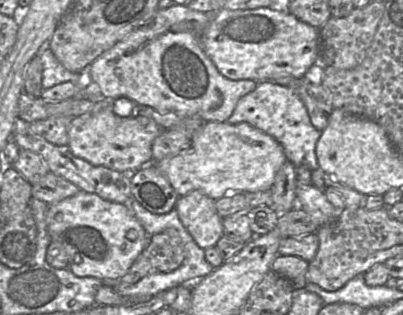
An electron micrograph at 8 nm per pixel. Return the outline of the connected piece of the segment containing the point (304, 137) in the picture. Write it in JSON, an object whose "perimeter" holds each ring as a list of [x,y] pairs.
{"perimeter":[[[273,81],[258,82],[257,87],[252,92],[239,99],[232,115],[227,121],[230,124],[247,122],[275,138],[283,147],[287,159],[290,160],[296,168],[300,165],[306,165],[313,171],[319,167],[316,155],[316,144],[322,131],[319,131],[313,126],[304,102],[298,93],[290,87],[277,84]]]}

